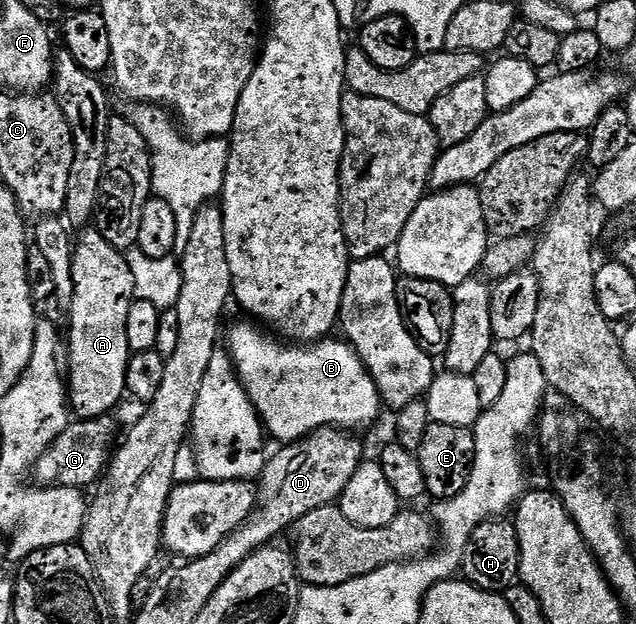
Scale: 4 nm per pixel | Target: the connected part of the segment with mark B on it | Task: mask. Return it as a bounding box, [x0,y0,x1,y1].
[226,325,382,443]

